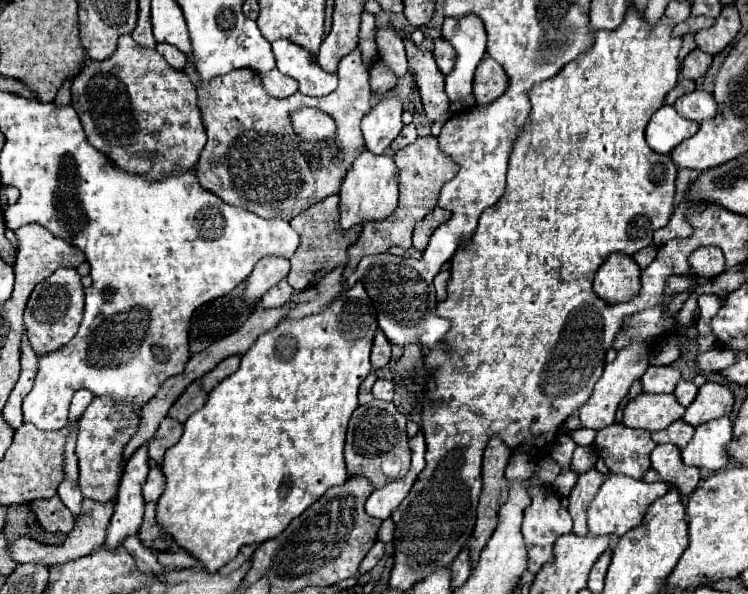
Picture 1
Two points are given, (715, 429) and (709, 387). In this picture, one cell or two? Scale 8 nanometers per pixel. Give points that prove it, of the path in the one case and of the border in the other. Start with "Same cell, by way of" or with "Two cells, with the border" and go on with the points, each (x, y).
Two cells, with the border (695, 429), (698, 426), (705, 424), (706, 422), (710, 422), (710, 420), (717, 420), (718, 418), (723, 418), (724, 416), (728, 417)

